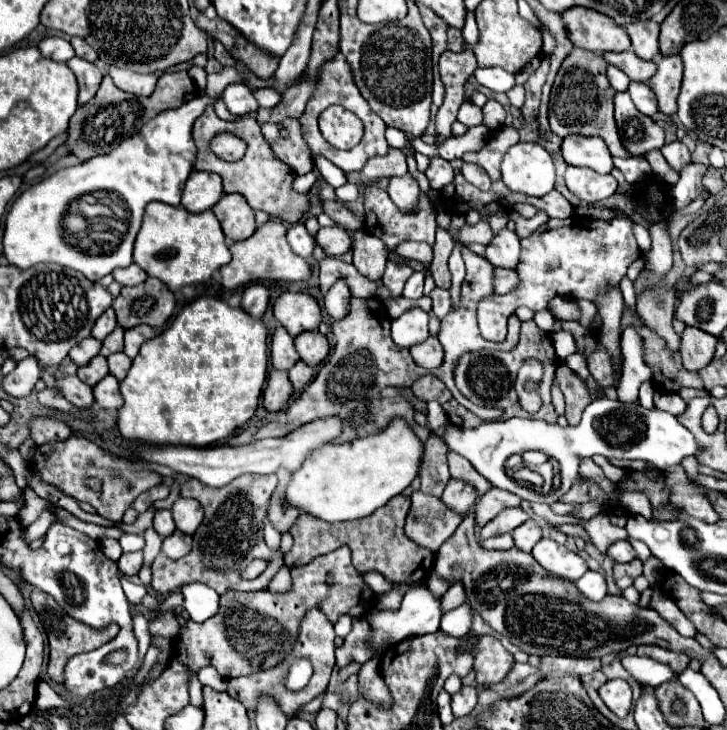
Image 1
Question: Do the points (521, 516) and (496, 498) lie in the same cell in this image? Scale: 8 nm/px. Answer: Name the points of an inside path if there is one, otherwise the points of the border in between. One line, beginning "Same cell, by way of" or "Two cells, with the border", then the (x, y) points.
Two cells, with the border (481, 537), (482, 528), (489, 521), (491, 521), (493, 517), (496, 517), (501, 511), (503, 511), (503, 509), (520, 507)

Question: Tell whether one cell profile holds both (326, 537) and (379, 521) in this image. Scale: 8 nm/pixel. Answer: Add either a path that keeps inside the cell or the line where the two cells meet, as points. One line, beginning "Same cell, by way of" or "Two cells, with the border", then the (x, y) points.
Same cell, by way of (354, 526)

